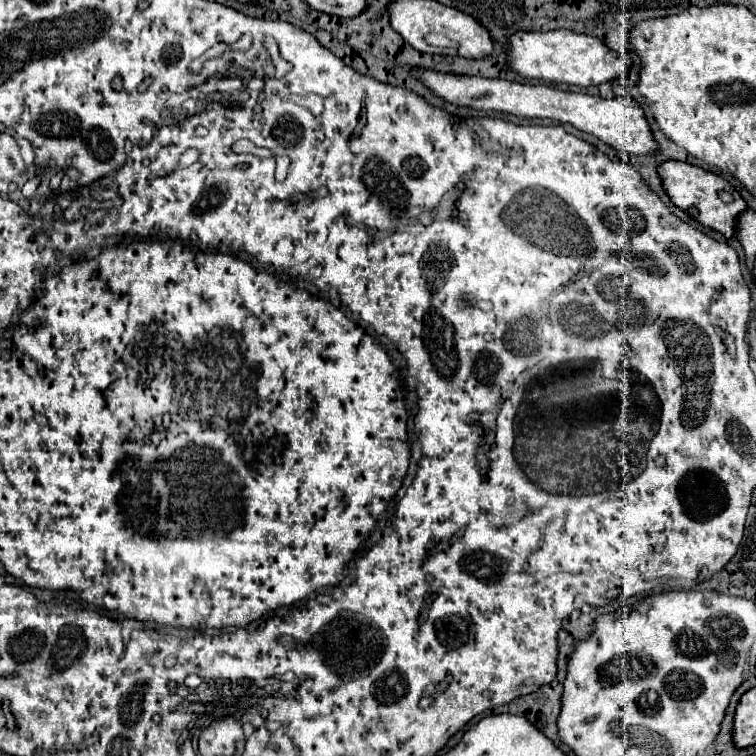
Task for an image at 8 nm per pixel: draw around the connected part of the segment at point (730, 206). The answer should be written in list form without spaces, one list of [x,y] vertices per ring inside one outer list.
[[[674,159],[658,165],[658,175],[662,179],[662,187],[664,187],[666,195],[670,197],[670,201],[676,207],[686,211],[700,225],[710,227],[728,239],[732,237],[734,225],[736,225],[736,215],[746,209],[746,203],[740,197],[740,193],[726,179],[722,179],[720,175],[714,175],[714,173],[708,173],[696,165],[674,161]]]

